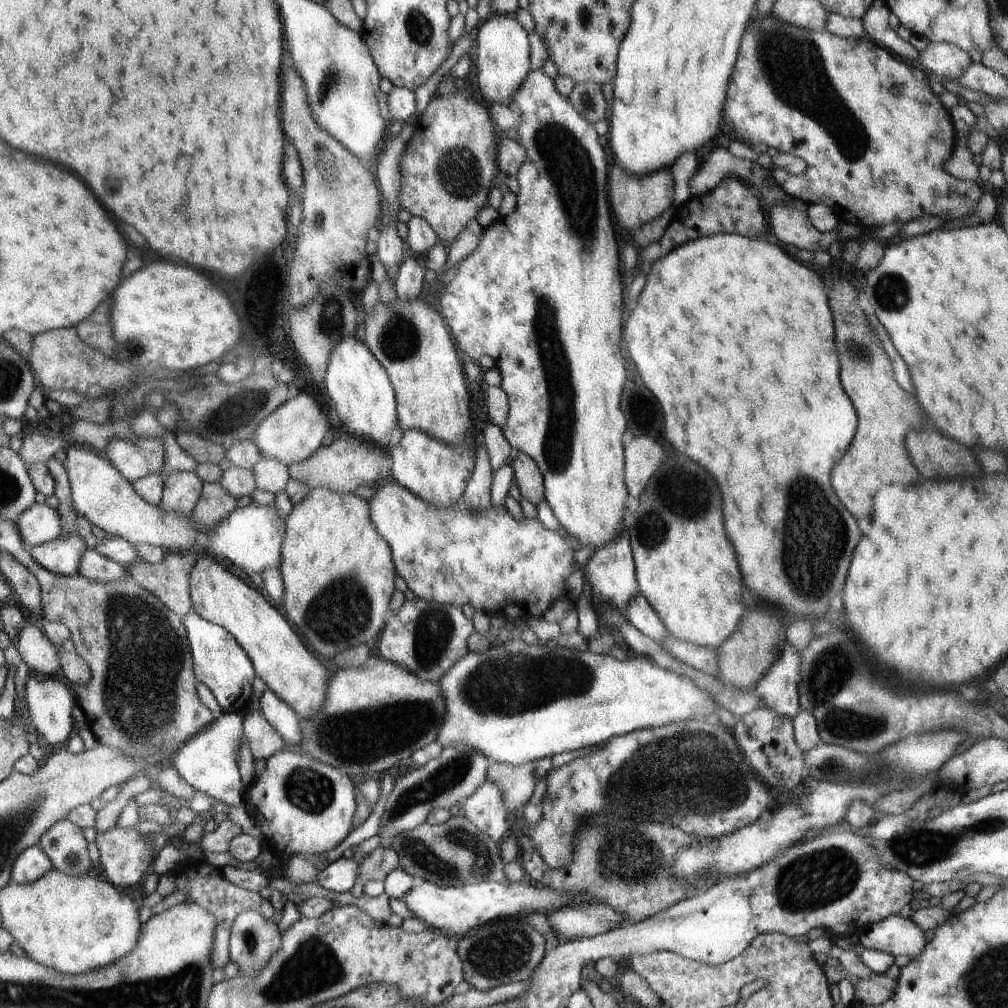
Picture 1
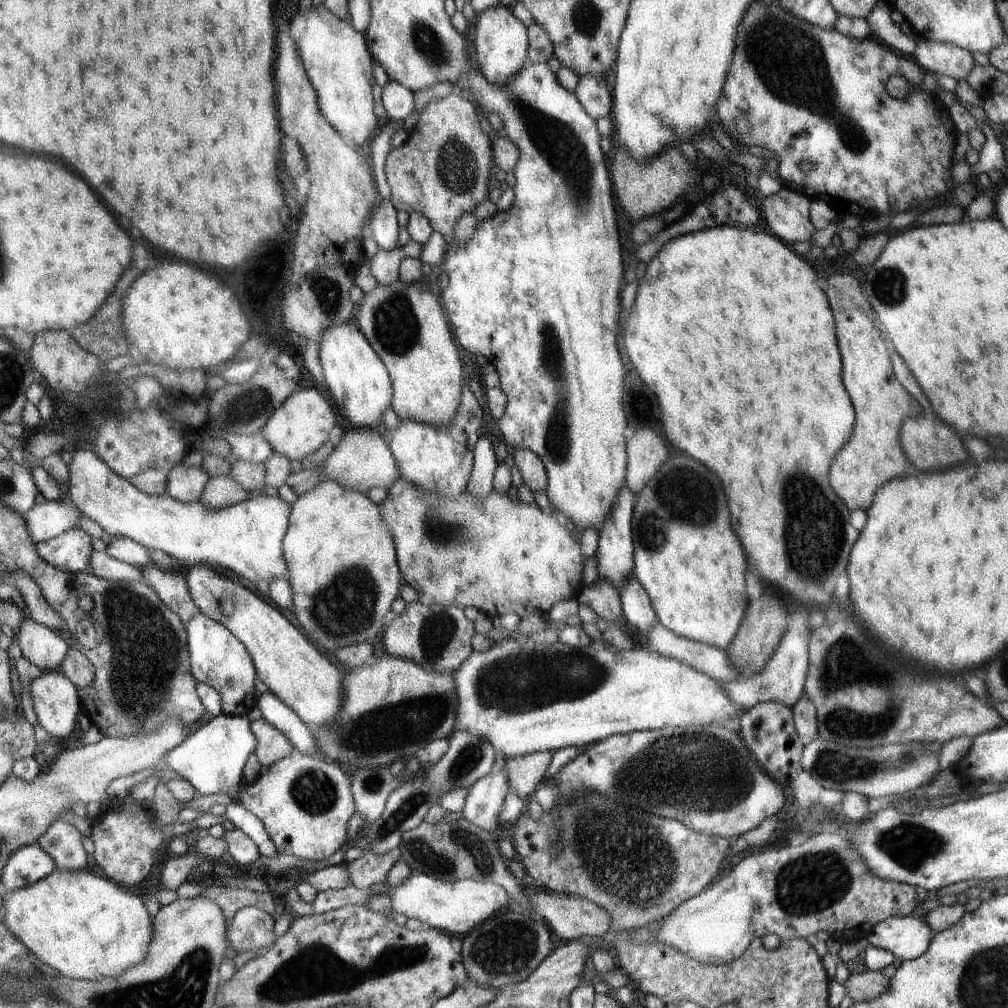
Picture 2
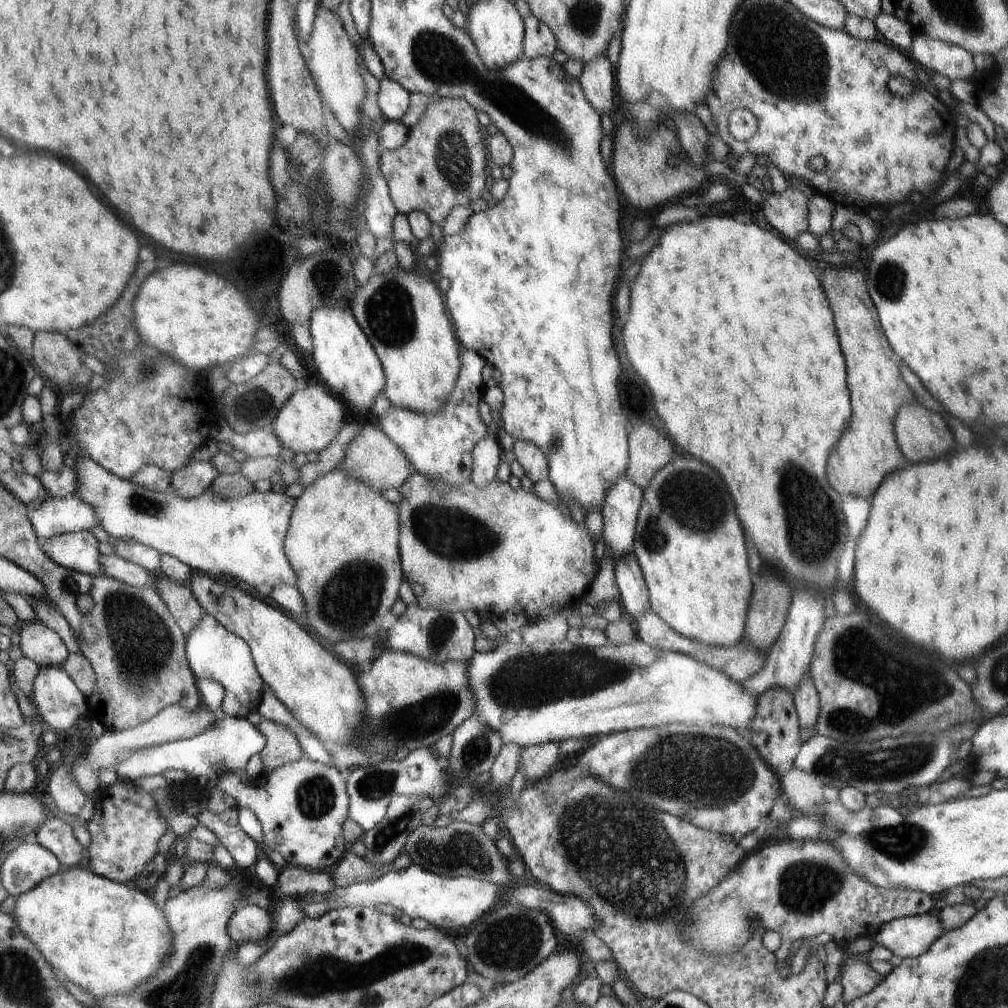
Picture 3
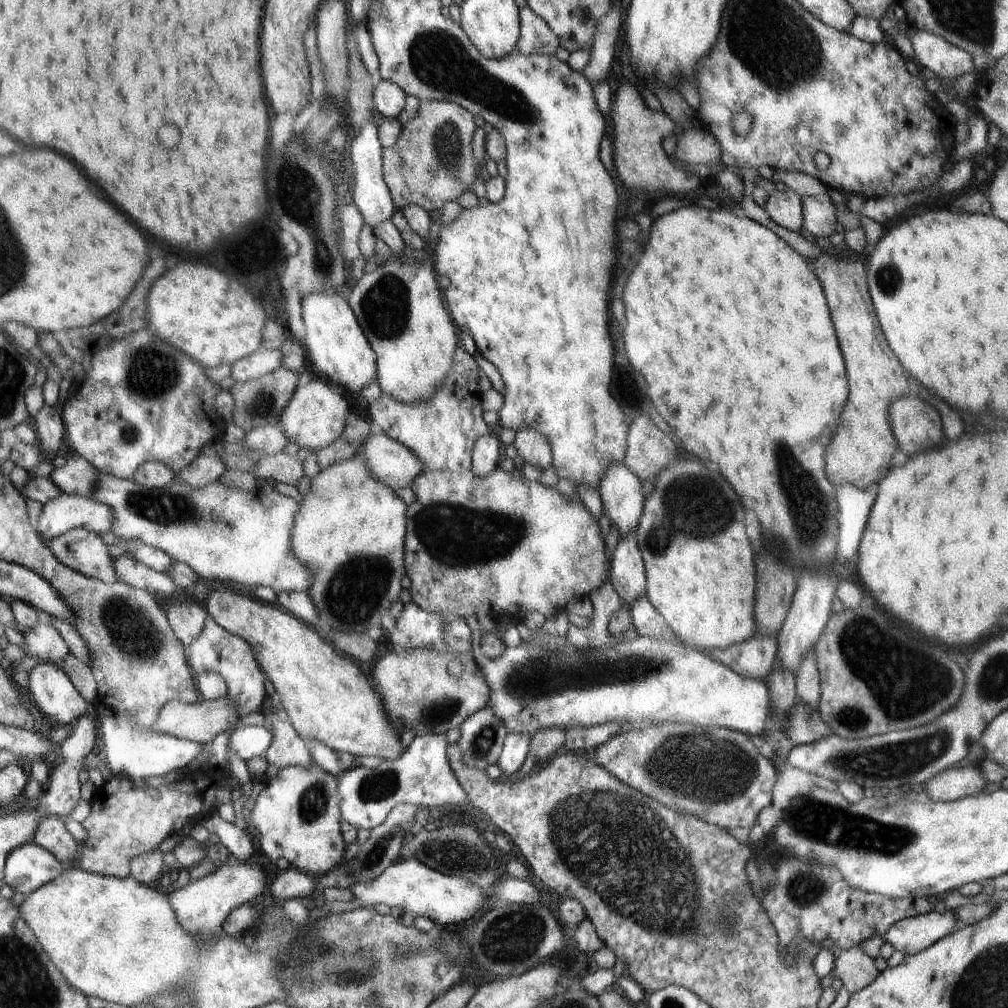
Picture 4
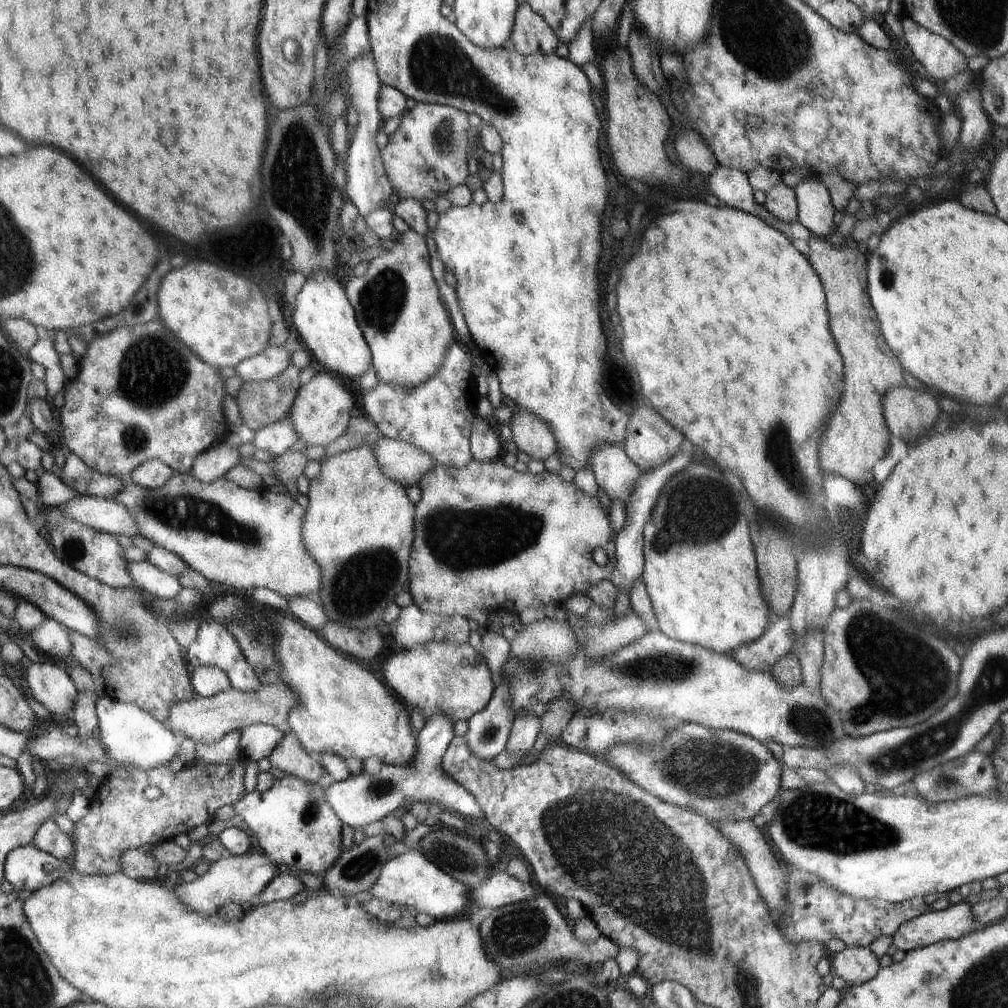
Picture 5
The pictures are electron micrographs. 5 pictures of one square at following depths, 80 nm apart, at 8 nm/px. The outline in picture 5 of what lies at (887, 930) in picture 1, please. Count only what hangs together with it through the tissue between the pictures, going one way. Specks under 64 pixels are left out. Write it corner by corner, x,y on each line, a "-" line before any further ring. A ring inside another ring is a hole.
965,902
941,911
930,910
903,922
894,931
892,940
898,950
909,953
938,941
960,938
970,931
976,931
975,920

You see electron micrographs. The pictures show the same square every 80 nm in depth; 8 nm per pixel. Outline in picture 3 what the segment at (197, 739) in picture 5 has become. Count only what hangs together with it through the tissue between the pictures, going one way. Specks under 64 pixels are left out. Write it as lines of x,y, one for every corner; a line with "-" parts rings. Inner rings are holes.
170,704
170,706
160,710
149,722
144,722
135,728
116,732
106,731
100,738
93,740
90,746
76,758
76,762
70,770
72,780
80,786
80,790
84,792
86,799
95,801
102,791
100,784
98,784
100,770
116,771
116,764
122,758
128,758
130,754
134,754
138,750
146,750
146,748
152,748
152,746
158,746
158,744
164,744
164,742
194,738
194,736
206,732
218,720
219,715
222,715
222,712
217,714
213,709
203,705
197,710
188,710
180,704

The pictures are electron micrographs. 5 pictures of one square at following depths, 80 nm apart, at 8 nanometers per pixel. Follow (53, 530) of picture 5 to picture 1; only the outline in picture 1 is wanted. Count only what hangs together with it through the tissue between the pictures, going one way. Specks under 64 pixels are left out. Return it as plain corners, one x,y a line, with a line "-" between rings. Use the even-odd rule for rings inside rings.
78,531
70,538
58,538
46,544
38,544
30,549
30,556
48,572
61,576
74,576
78,573
82,554
86,552
84,539

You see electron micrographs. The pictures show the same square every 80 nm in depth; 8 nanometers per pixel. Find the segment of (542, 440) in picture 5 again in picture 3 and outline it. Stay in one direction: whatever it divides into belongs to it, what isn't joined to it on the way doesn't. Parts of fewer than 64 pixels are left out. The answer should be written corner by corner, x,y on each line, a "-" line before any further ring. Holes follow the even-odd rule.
518,438
514,442
513,452
516,460
518,460
522,468
524,468
525,474
528,475
528,478
530,478
533,483
548,479
548,460
546,460
544,452
542,452
538,446
534,446
534,444
528,442
528,440

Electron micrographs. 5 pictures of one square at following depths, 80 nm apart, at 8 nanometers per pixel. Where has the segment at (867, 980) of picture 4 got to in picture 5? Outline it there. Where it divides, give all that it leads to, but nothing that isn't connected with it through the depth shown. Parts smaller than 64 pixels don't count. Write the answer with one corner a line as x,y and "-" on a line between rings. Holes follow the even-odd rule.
869,946
846,947
841,952
830,953
830,961
832,974
841,976
847,988
873,979
881,969

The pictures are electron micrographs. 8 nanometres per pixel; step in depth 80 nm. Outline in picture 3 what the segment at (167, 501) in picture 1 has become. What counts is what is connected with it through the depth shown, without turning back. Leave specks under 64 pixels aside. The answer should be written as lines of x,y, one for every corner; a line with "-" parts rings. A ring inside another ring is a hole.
193,460
188,466
171,474
171,489
180,498
196,498
202,496
218,476
220,472
210,462

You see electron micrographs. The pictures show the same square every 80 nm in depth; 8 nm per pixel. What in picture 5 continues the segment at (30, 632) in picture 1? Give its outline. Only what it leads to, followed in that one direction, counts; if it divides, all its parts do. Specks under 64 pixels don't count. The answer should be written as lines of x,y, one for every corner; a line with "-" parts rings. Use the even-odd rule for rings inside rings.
48,617
31,633
30,636
32,636
34,646
42,654
51,656
59,663
72,658
72,640
70,640
68,632
64,630
64,626
56,620

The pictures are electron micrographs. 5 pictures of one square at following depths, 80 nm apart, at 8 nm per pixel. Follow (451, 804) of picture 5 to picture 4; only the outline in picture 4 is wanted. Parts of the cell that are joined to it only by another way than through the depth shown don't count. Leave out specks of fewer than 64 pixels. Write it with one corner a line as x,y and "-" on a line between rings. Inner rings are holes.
428,732
424,736
416,736
404,754
395,760
382,760
374,770
357,766
344,772
338,779
336,788
338,808
343,821
366,834
383,824
398,804
414,804
422,808
432,807
460,812
472,808
464,788
460,786
447,764
448,746
446,732

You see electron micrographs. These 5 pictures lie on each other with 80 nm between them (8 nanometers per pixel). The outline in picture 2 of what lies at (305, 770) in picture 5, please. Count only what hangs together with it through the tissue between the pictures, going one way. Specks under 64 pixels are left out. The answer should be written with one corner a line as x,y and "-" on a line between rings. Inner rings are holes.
258,718
249,725
257,742
253,753
262,766
272,766
277,760
288,756
295,749
286,736
266,719

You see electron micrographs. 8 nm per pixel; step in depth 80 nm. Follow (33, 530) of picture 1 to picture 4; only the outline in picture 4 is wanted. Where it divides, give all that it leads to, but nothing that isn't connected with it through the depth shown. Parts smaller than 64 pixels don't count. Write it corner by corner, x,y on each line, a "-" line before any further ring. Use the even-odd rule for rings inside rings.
62,494
48,501
33,523
37,533
49,540
78,527
98,534
111,531
111,514
109,506
91,498

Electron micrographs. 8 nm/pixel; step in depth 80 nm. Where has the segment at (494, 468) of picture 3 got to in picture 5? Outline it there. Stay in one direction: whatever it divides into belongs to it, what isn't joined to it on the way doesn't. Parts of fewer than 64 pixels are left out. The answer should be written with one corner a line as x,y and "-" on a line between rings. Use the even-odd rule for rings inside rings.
483,406
481,412
477,412
477,417
473,422
471,432
470,448
472,460
479,463
487,463
496,460
503,453
502,441
496,437
494,430
488,425
486,412

